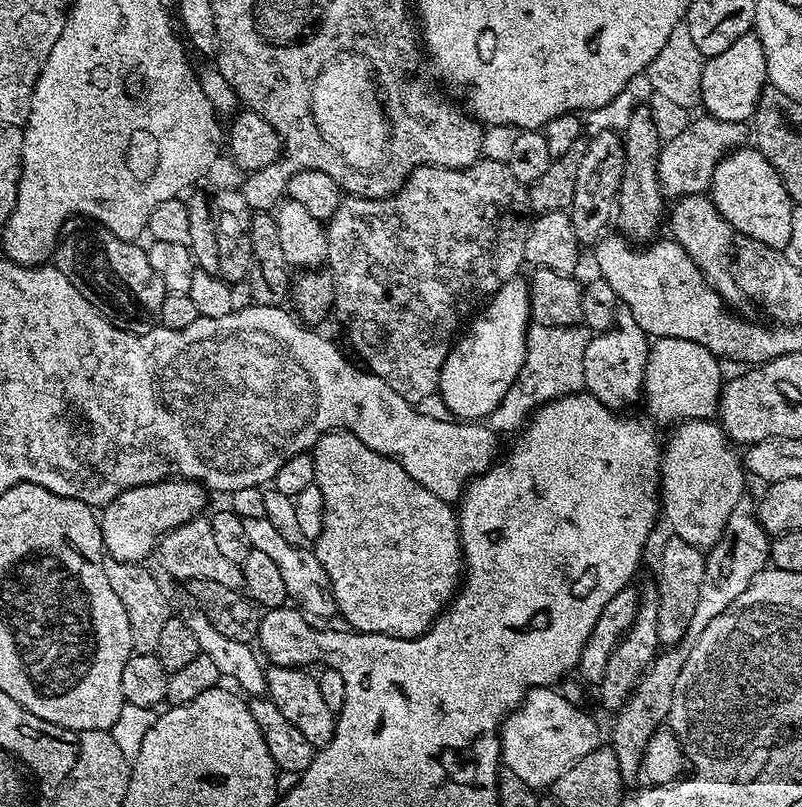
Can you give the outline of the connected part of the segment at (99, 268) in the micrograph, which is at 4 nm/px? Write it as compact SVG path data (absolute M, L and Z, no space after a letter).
M82 216L69 218L60 227L54 266L74 282L74 290L86 298L107 320L127 332L149 332L162 310L166 295L162 278L154 274L150 258L139 243L123 240L101 224Z

